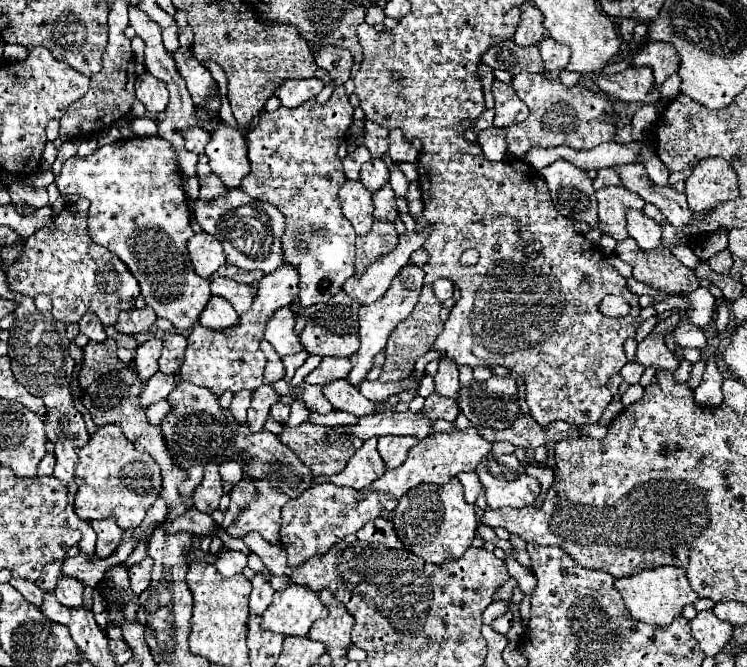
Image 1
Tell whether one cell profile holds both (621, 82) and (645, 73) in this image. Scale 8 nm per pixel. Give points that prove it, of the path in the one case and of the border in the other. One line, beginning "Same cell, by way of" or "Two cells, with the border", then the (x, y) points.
Same cell, by way of (631, 80)

